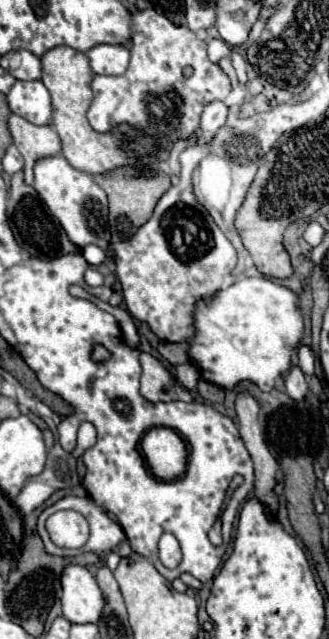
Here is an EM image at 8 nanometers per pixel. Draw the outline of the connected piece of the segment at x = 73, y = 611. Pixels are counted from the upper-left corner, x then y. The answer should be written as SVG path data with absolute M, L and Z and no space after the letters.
M67 565L61 575L63 617L71 623L97 623L103 609L103 595L95 577L81 565Z

